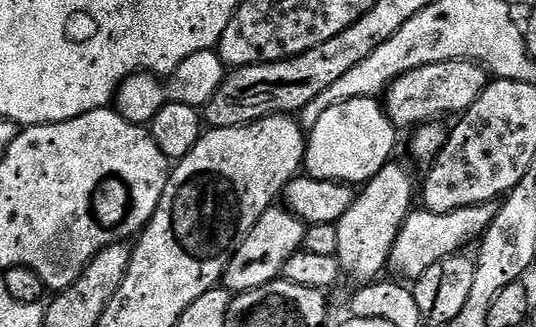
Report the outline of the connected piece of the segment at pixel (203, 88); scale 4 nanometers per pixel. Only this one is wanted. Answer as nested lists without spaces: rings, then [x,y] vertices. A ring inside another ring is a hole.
[[[217,51],[192,54],[192,58],[184,58],[184,62],[180,62],[180,66],[176,66],[176,70],[165,79],[149,72],[135,72],[118,87],[118,93],[114,95],[112,104],[128,122],[146,126],[152,118],[156,118],[156,114],[168,101],[199,110],[205,109],[206,103],[210,101],[212,94],[216,94],[216,90],[220,90],[227,75],[227,65],[222,63]]]

